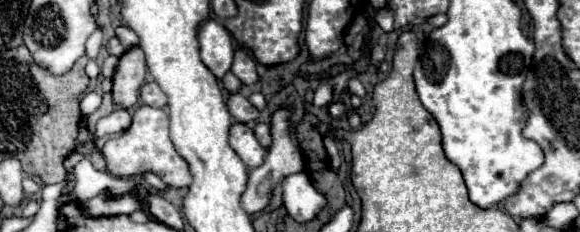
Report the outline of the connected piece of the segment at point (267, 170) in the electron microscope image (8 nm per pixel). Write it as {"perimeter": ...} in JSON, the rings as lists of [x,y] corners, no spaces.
{"perimeter":[[[283,105],[283,107],[279,107],[279,109],[273,113],[273,117],[271,117],[273,145],[271,145],[269,151],[267,151],[265,163],[259,165],[257,169],[251,169],[251,171],[249,171],[249,183],[247,183],[245,193],[241,195],[241,207],[243,207],[249,215],[259,213],[261,209],[267,207],[273,187],[275,187],[283,177],[287,177],[287,175],[291,175],[291,173],[303,171],[305,159],[303,159],[303,153],[299,151],[299,147],[293,143],[293,135],[291,135],[291,115],[293,115],[293,111],[291,111],[287,105]]]}

